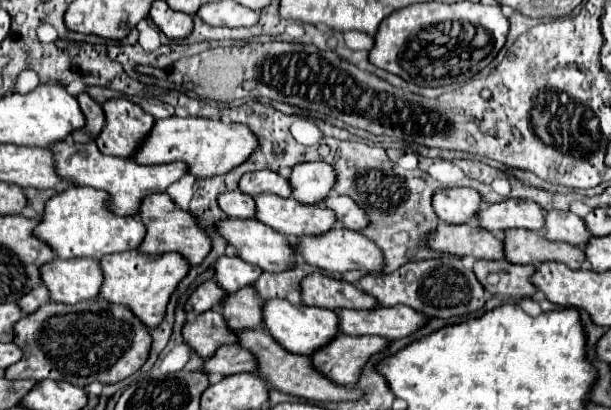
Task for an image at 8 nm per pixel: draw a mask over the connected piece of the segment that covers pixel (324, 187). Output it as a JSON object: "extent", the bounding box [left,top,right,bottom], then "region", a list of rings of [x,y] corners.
{"extent":[292,162,334,204],"region":[[[300,162],[292,168],[292,196],[302,204],[316,204],[328,196],[334,186],[334,168],[326,162]]]}

